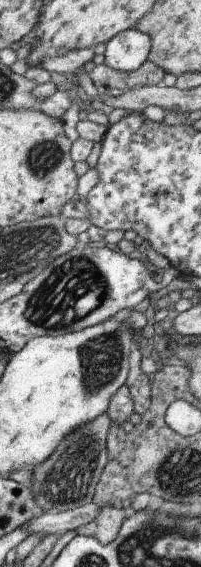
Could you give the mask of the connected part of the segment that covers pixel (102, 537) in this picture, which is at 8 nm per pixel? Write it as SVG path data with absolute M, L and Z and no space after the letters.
M100 504L100 515L88 525L77 530L77 534L95 537L100 543L109 544L116 539L129 513L113 504Z

